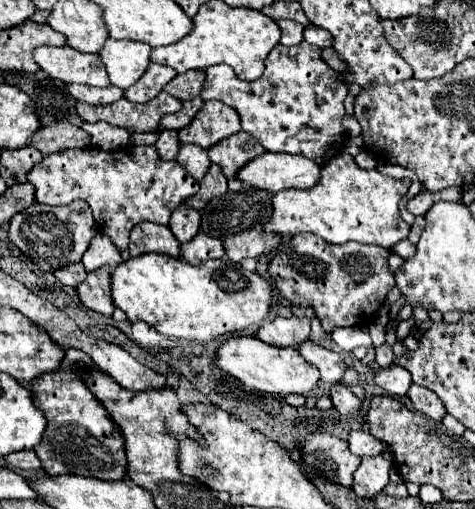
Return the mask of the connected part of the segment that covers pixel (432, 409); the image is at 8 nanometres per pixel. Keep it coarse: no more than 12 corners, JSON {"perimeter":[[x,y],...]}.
{"perimeter":[[412,385],[408,391],[416,411],[434,421],[446,415],[444,403],[430,389]]}

